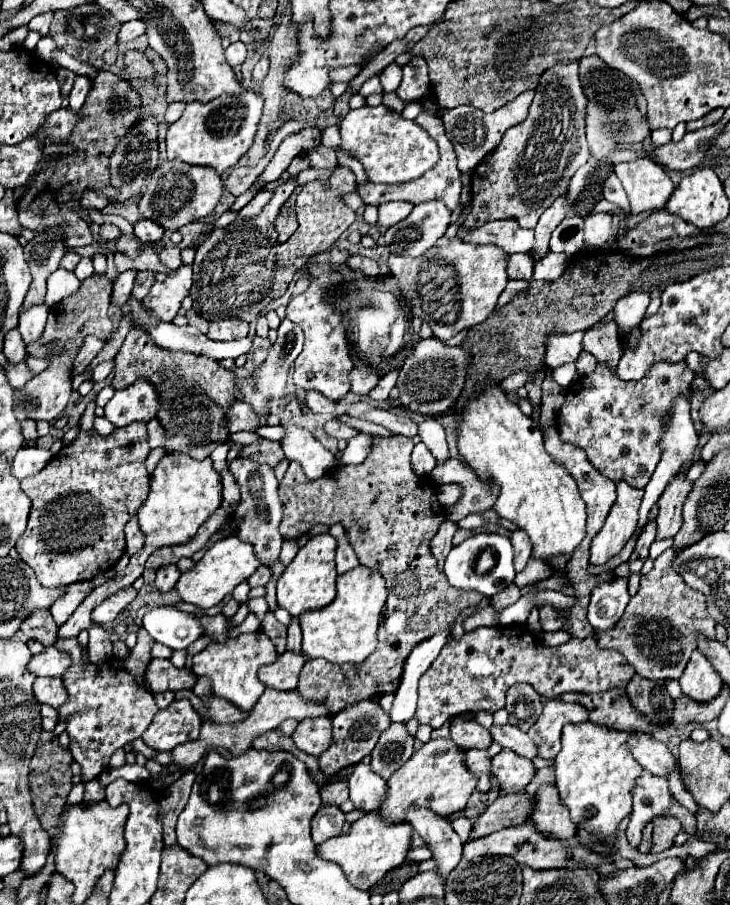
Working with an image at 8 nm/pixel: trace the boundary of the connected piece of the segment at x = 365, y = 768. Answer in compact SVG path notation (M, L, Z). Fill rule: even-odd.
M357 763L353 775L349 777L349 791L355 809L377 811L377 803L383 799L387 787L367 763Z

